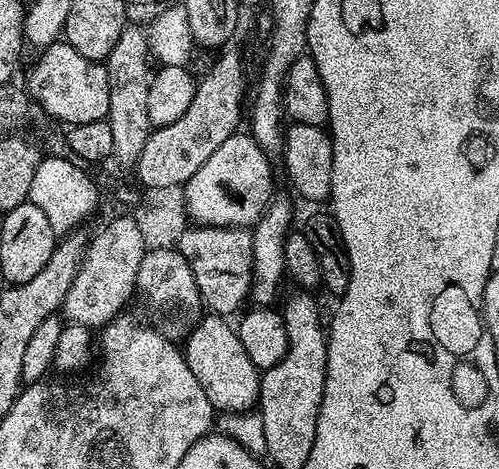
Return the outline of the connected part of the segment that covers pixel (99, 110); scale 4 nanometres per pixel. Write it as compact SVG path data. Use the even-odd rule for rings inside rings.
M67 42L52 43L37 56L40 57L37 58L28 76L26 91L38 105L38 108L40 106L46 115L53 116L56 120L61 120L64 126L108 119L108 111L110 110L110 78L108 77L107 67L101 61L82 58L82 54L78 54L78 50L74 50L74 46L70 46Z

